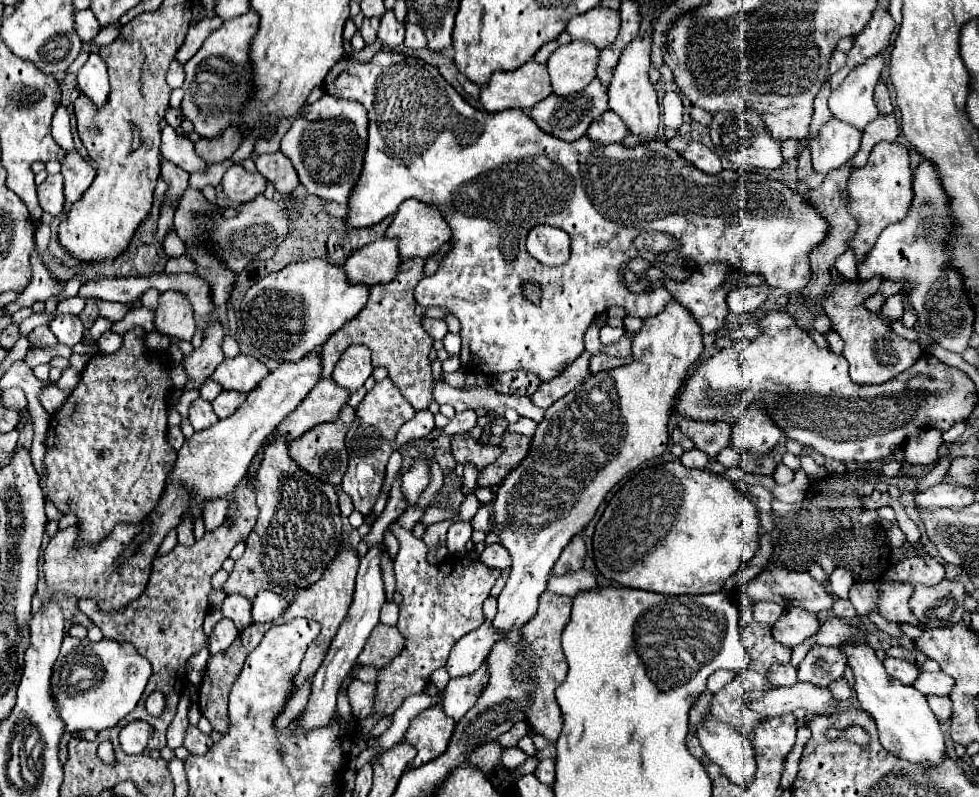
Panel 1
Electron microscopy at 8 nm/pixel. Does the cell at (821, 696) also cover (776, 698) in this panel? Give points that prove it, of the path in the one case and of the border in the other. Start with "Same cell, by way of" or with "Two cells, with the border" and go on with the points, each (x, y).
Same cell, by way of (798, 691)

